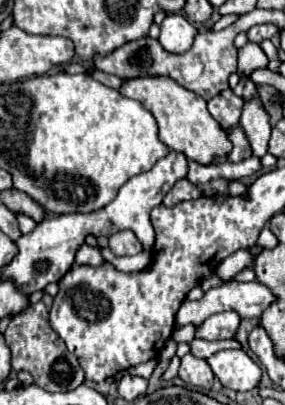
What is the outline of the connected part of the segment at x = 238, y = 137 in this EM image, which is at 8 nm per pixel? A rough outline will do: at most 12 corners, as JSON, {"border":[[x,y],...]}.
{"border":[[242,125],[228,131],[232,149],[226,161],[238,163],[252,157],[250,141]]}

